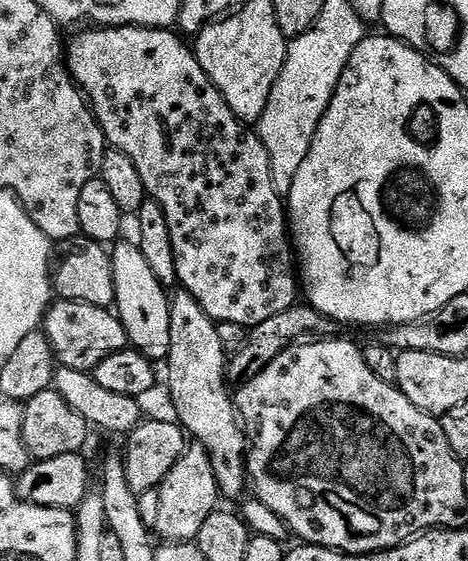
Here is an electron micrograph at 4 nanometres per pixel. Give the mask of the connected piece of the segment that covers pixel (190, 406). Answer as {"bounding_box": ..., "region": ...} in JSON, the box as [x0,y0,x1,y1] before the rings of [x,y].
{"bounding_box":[164,289,248,496],"region":[[[181,289],[170,295],[170,320],[172,345],[164,367],[170,378],[170,403],[178,414],[177,422],[197,446],[206,450],[219,492],[223,496],[238,495],[242,486],[245,488],[248,483],[244,466],[248,440],[235,400],[228,390],[228,356],[224,345],[220,345],[218,324],[208,317],[208,313],[204,313],[204,309],[200,309],[200,303],[192,297],[192,293]]]}

